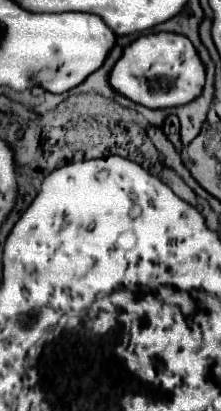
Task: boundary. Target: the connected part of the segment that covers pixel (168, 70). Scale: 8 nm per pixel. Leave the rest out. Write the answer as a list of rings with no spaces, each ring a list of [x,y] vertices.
[[[175,32],[145,34],[123,50],[123,56],[111,70],[109,84],[119,94],[145,108],[175,108],[201,96],[205,86],[205,66],[187,36]]]

